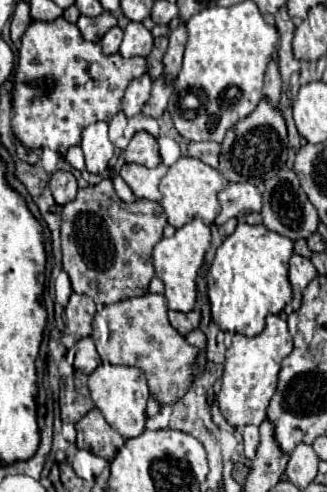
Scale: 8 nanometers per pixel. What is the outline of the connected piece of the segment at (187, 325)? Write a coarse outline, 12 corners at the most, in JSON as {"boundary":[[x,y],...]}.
{"boundary":[[170,310],[168,318],[178,334],[186,336],[200,324],[200,312]]}

